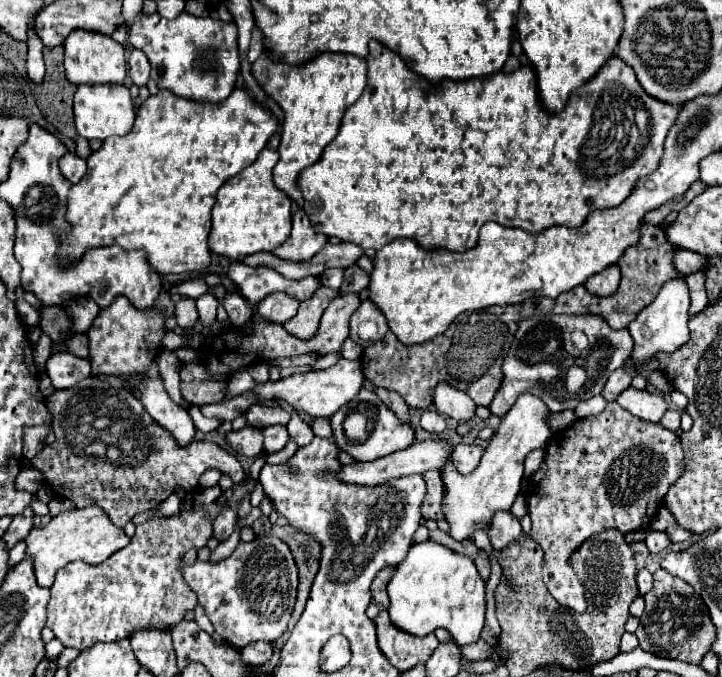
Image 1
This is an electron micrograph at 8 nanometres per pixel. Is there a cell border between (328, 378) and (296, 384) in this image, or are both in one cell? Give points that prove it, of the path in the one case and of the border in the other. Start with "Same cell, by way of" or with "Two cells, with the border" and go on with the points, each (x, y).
Same cell, by way of (295, 387)

